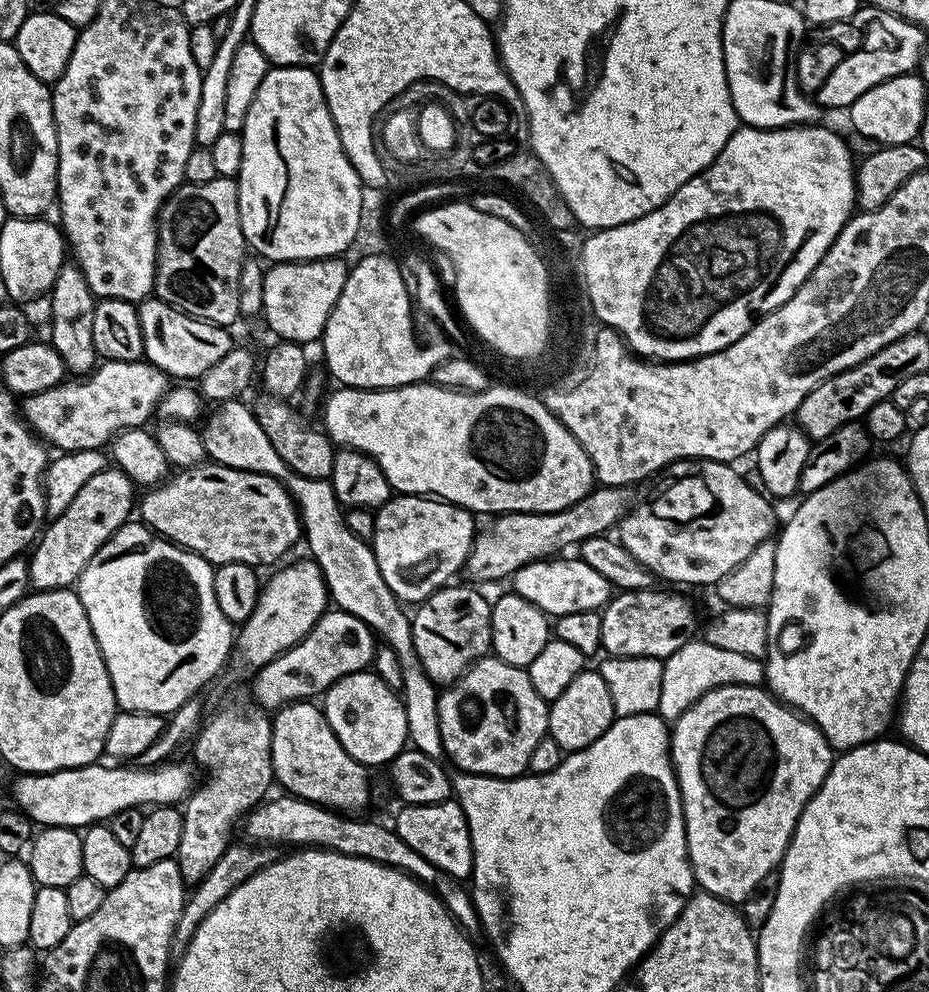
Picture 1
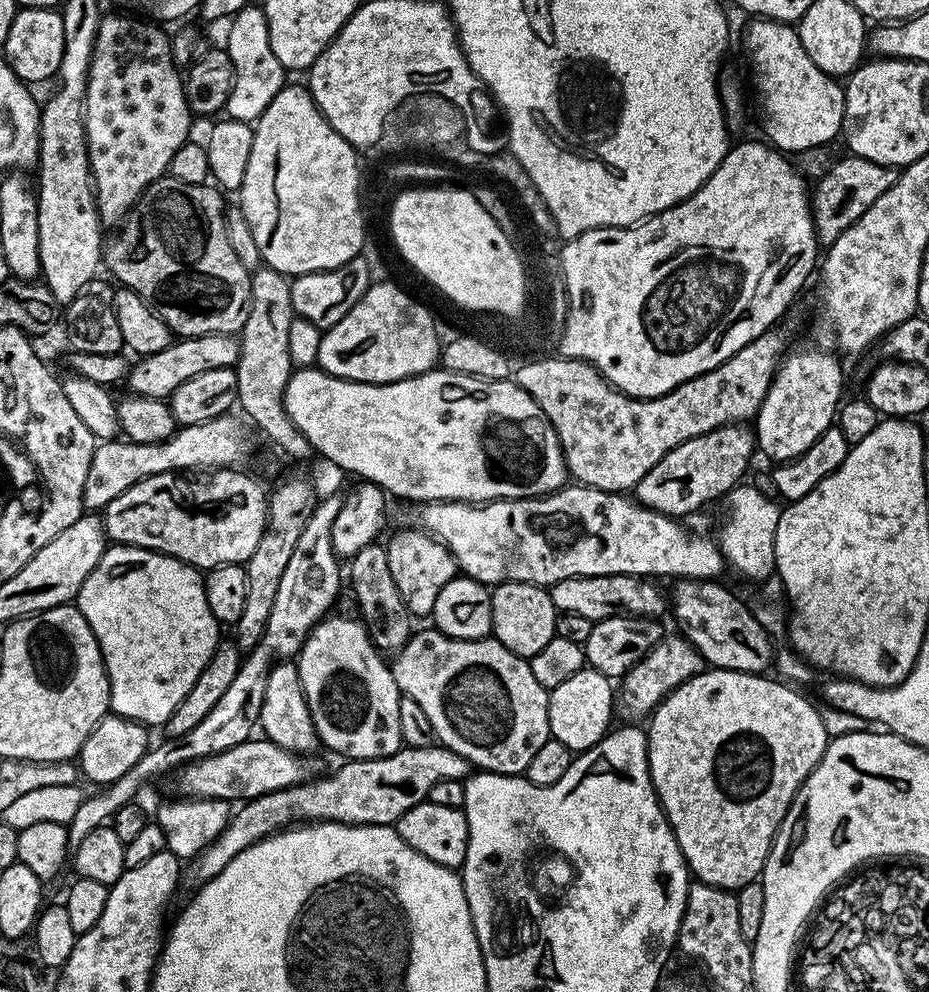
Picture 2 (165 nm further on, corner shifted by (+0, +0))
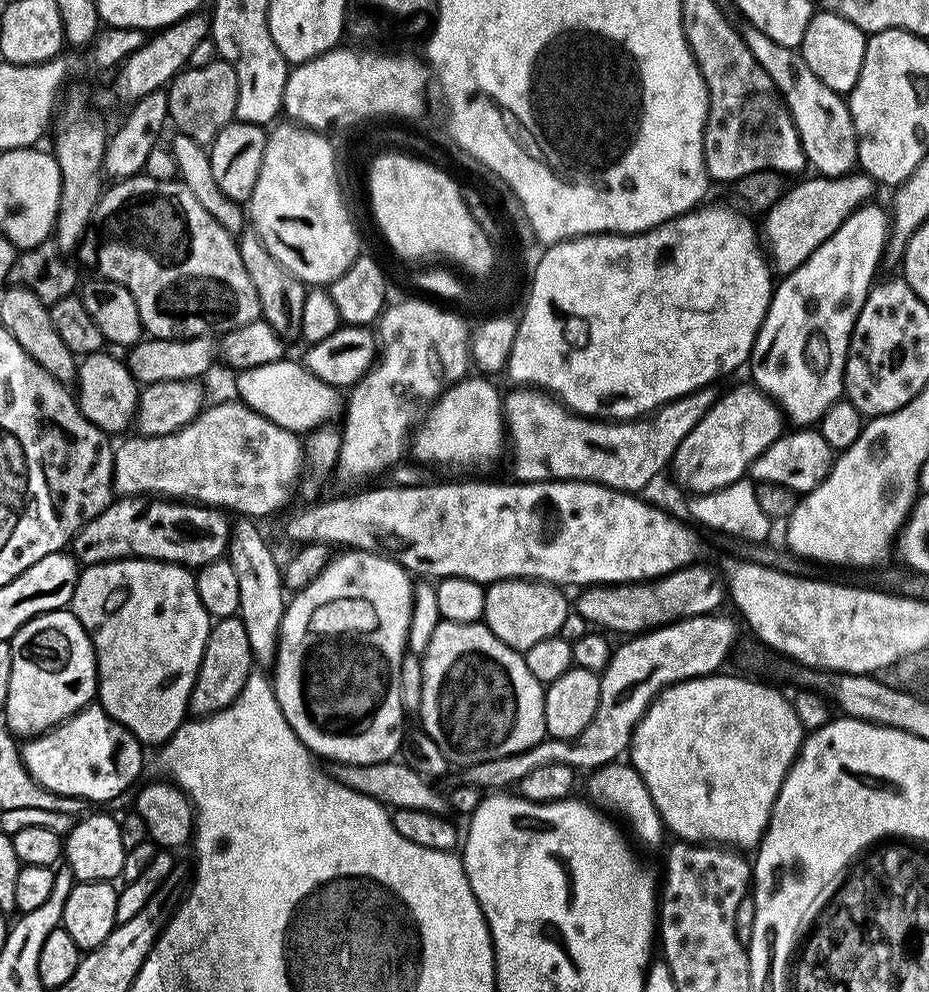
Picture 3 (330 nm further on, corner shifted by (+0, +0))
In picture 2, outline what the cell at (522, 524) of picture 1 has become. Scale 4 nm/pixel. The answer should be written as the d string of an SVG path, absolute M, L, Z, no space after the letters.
M727 424L706 434L698 434L698 438L690 438L664 455L662 462L658 462L658 466L654 466L650 474L646 474L646 478L636 484L635 499L648 508L661 512L663 516L685 518L691 512L698 511L703 504L708 504L719 496L720 499L727 497L745 479L752 452L754 456L756 451L753 429L744 424Z

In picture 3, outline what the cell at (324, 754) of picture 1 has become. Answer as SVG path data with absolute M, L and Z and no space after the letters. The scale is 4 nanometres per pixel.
M236 518L230 524L230 539L226 559L234 566L238 577L239 618L250 637L252 659L257 665L271 665L276 659L276 647L280 641L280 627L286 607L286 589L281 561L276 561L270 545L264 541L255 519Z

